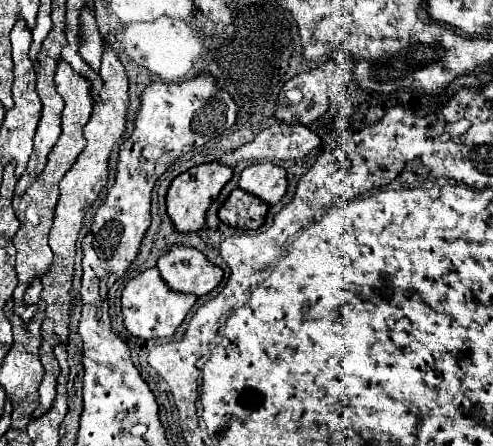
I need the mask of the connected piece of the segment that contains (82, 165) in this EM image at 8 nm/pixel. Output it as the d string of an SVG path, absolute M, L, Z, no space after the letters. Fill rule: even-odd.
M105 45L103 57L101 57L101 69L99 75L103 79L103 89L99 93L99 103L93 105L93 113L89 123L83 129L83 135L87 139L87 147L81 151L81 155L77 157L77 161L73 163L73 167L65 173L65 177L59 183L59 201L55 207L55 221L49 233L49 247L53 249L53 263L49 267L49 271L41 277L43 283L43 291L41 291L41 299L47 303L47 311L45 311L45 319L41 325L41 335L43 335L43 343L41 343L41 351L39 351L39 359L45 367L45 377L43 383L39 387L39 407L33 411L33 419L45 415L57 393L57 375L59 375L59 365L57 359L53 355L55 345L67 345L69 341L69 319L71 319L71 277L73 277L73 259L75 259L75 243L79 237L79 231L83 227L83 219L85 219L85 207L89 207L89 203L95 203L95 199L99 197L99 193L105 189L107 181L109 181L109 157L113 147L117 145L117 141L121 139L123 131L125 131L125 113L127 113L127 75L123 65L119 63L119 59L113 55L111 47Z

